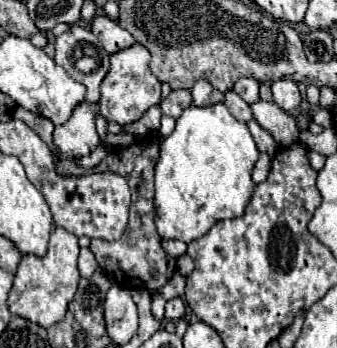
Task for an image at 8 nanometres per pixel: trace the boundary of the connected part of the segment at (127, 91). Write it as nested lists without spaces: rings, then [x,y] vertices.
[[[133,44],[131,48],[115,52],[111,56],[111,68],[101,82],[99,114],[107,122],[127,126],[131,122],[137,122],[151,106],[157,106],[159,102],[161,102],[161,82],[149,70],[149,50],[141,44]]]

